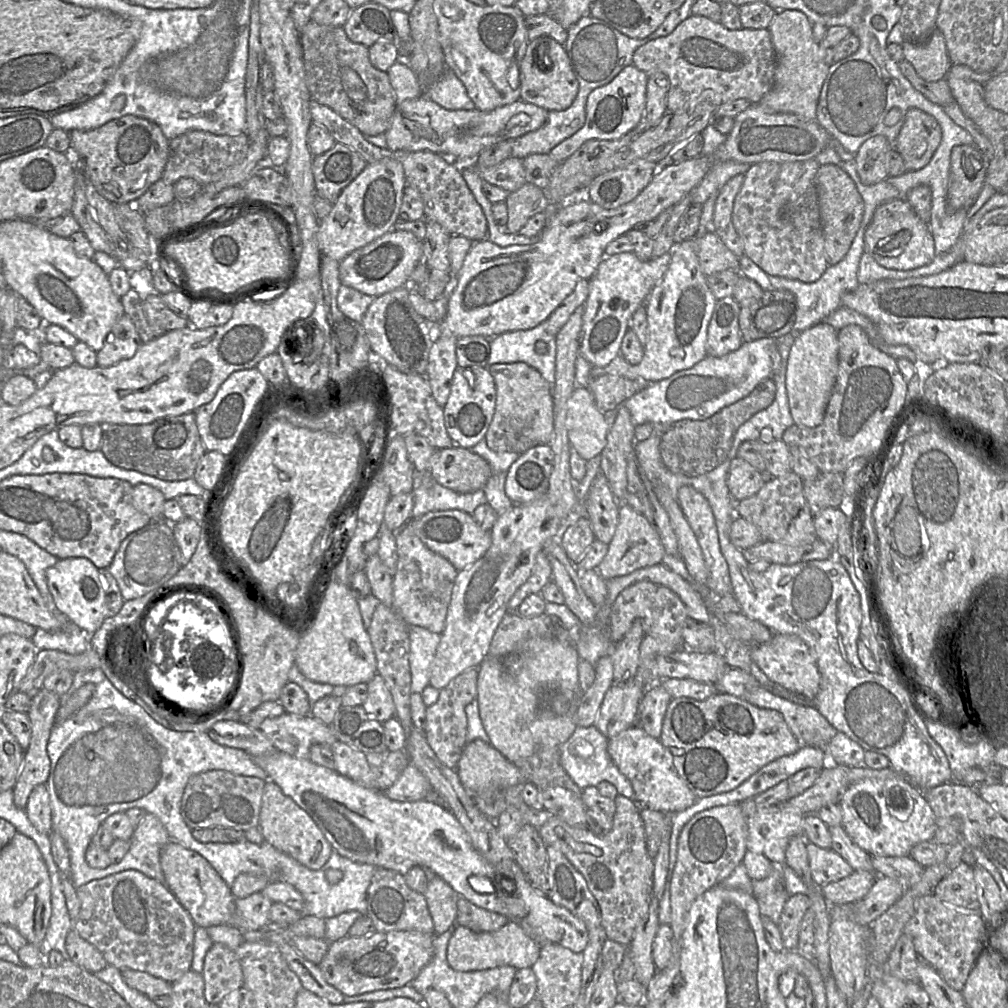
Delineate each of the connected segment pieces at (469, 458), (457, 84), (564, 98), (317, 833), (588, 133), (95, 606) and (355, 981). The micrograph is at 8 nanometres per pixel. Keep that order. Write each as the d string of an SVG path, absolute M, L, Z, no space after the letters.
M453 446L436 449L430 458L430 475L440 485L458 493L483 489L493 471L471 449Z
M449 69L440 80L424 91L424 96L448 110L472 110L476 108L467 94L464 84Z
M540 36L529 41L520 63L520 83L519 100L548 111L567 109L575 100L579 90L579 82L571 68L564 45L547 36Z
M272 780L266 782L258 827L264 841L311 870L319 870L328 861L333 848L313 819Z
M632 64L626 66L608 84L594 89L587 98L586 120L583 127L555 146L549 155L561 163L586 141L591 139L617 140L638 126L644 120L647 81L648 74Z
M85 557L60 559L47 569L46 579L48 589L60 613L88 635L99 629L107 618L107 595L99 569L94 563Z
M418 931L373 932L363 937L348 937L332 942L318 964L325 980L344 996L400 988L410 983L431 961L436 934Z

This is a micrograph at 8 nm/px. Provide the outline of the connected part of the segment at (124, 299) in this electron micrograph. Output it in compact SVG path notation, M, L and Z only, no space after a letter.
M131 288L121 297L121 302L125 314L134 323L142 343L189 325L188 318L180 317L170 310L160 294L153 293L146 299L141 299L137 291Z

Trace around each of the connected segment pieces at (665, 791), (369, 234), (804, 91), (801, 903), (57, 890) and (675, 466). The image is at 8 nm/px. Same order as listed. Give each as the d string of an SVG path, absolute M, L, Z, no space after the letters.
M638 725L608 739L607 752L619 771L630 781L634 800L639 806L671 815L691 807L698 800L678 776L670 751Z
M384 158L368 163L365 169L340 193L331 212L319 222L318 247L323 256L341 262L353 251L366 246L392 230L398 221L406 179L403 166Z
M799 10L778 11L768 30L777 55L773 88L758 104L777 113L792 113L806 121L816 120L816 110L830 64L812 32L813 24Z
M806 894L790 896L784 905L779 920L779 930L785 950L796 950L800 923L811 907L811 899Z
M57 879L56 883L51 881L51 904L52 913L49 926L43 941L39 945L40 951L45 957L53 950L65 954L66 937L74 926L74 922L68 913L60 879Z
M772 377L762 380L753 391L734 404L722 408L705 420L679 420L661 434L660 455L664 465L674 474L695 477L722 464L732 447L736 431L756 413L768 408L776 396Z

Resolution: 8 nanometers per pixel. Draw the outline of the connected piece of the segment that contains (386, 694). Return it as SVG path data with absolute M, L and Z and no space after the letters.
M377 673L367 687L368 697L362 705L366 713L381 723L395 717L396 707L383 677Z

